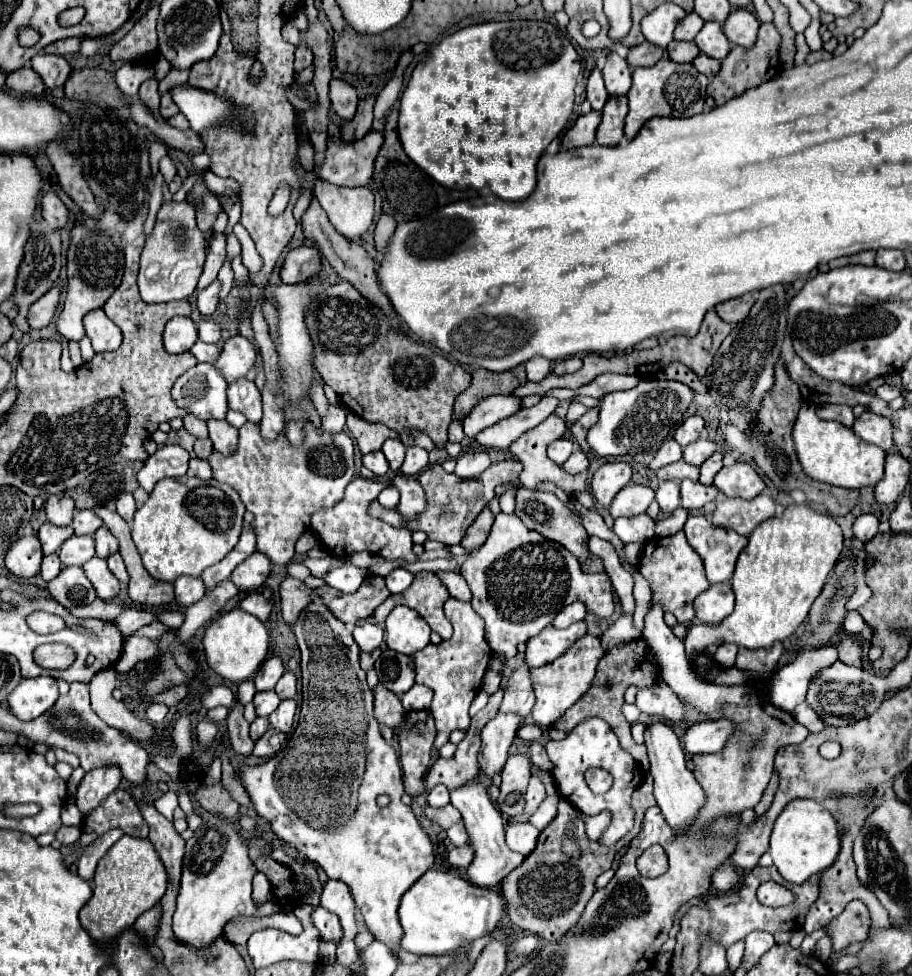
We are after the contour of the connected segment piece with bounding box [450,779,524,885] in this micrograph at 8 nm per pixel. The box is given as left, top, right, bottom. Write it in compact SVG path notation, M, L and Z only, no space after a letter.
M474 779L468 785L452 789L450 799L452 799L452 805L462 813L466 831L470 833L470 843L476 851L476 857L468 867L468 879L474 885L498 885L514 867L518 867L524 861L524 855L508 849L504 841L504 821L498 809L492 805L488 789L480 783L480 779Z

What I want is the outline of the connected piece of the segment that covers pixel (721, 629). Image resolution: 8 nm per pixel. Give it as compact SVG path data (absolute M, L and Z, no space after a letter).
M790 505L786 507L782 517L774 517L760 523L748 537L748 545L740 553L732 577L736 609L716 627L704 623L692 625L684 641L686 651L700 651L720 643L736 643L746 649L770 649L776 641L784 641L786 637L790 637L806 619L812 601L820 595L828 573L832 571L834 563L840 557L840 551L844 547L842 541L844 537L838 523L827 515L814 512L808 505Z

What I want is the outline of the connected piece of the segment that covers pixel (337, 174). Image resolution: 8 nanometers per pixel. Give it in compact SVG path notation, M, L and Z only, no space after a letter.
M372 129L360 141L330 141L326 149L326 159L318 169L318 177L332 185L344 187L368 185L382 141L382 131L376 129Z

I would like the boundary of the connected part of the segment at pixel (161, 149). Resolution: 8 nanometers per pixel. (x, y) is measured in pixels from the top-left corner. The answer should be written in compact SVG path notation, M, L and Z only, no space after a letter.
M154 141L148 151L150 151L150 171L152 171L152 181L154 181L154 177L156 177L156 173L158 173L158 161L166 155L168 149L166 149L160 141Z

